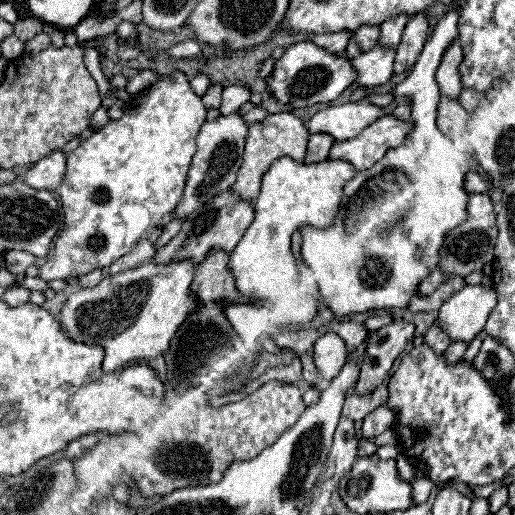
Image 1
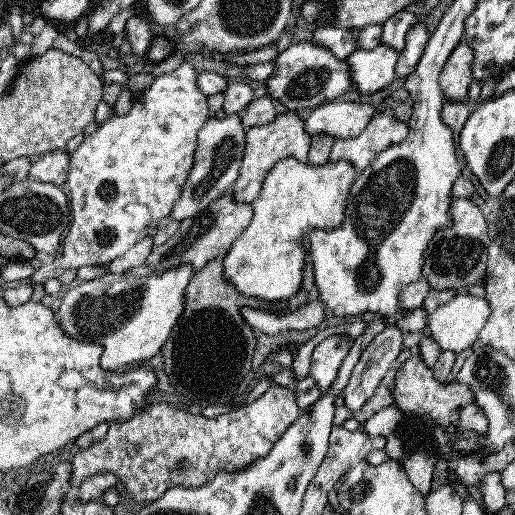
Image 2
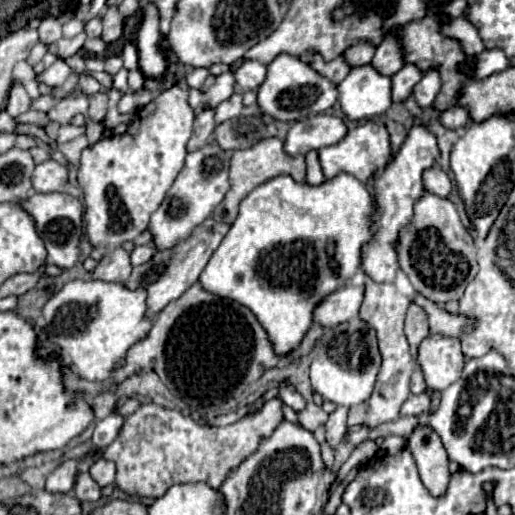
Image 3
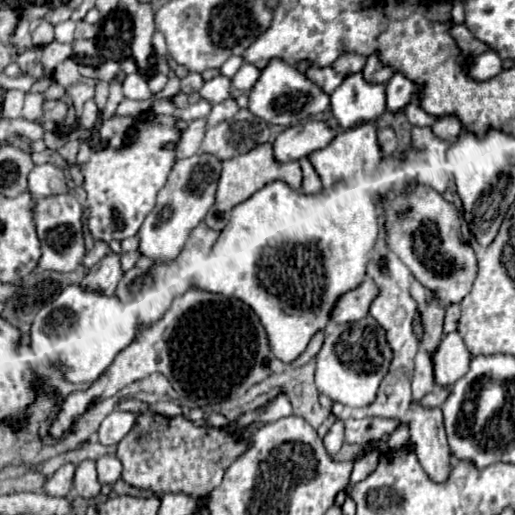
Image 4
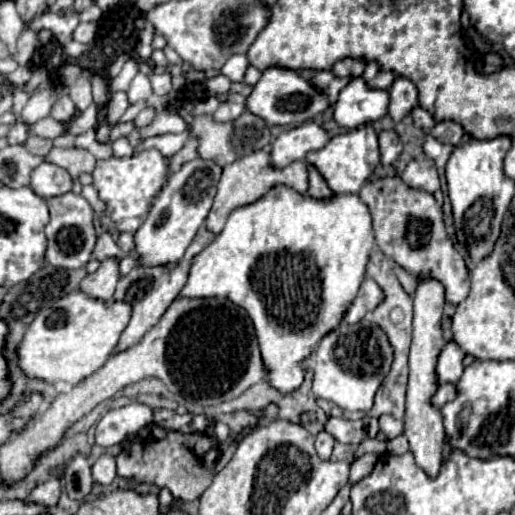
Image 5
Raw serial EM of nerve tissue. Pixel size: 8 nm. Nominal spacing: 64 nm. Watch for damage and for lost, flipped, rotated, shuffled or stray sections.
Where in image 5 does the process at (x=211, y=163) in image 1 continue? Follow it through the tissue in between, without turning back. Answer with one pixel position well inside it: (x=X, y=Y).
(x=183, y=206)

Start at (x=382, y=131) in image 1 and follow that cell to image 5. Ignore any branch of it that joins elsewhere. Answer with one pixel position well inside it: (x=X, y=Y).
(x=347, y=162)

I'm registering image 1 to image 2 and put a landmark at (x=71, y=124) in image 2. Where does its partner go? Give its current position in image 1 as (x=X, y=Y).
(x=66, y=129)

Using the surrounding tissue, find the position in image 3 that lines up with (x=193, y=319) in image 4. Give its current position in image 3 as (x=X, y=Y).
(x=188, y=321)

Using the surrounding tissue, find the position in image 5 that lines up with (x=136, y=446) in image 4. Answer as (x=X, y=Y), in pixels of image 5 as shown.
(x=131, y=448)

